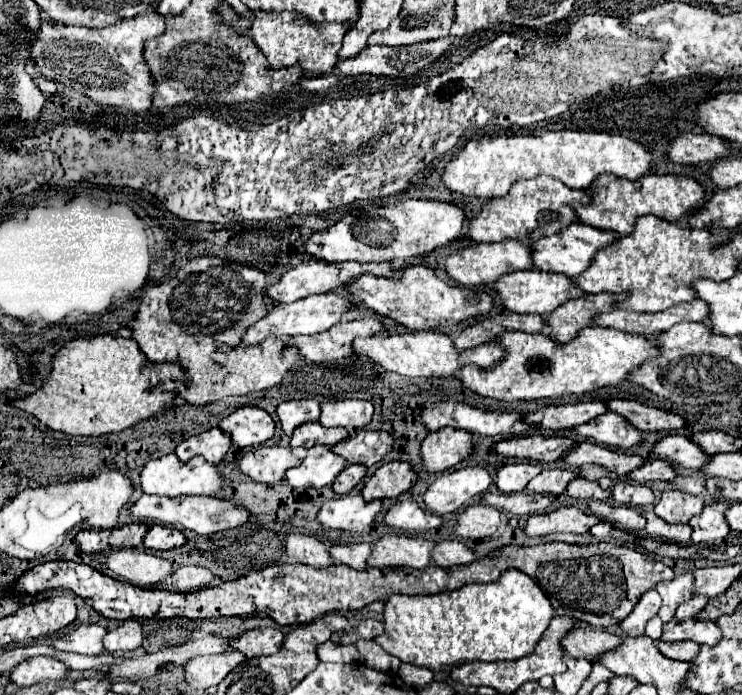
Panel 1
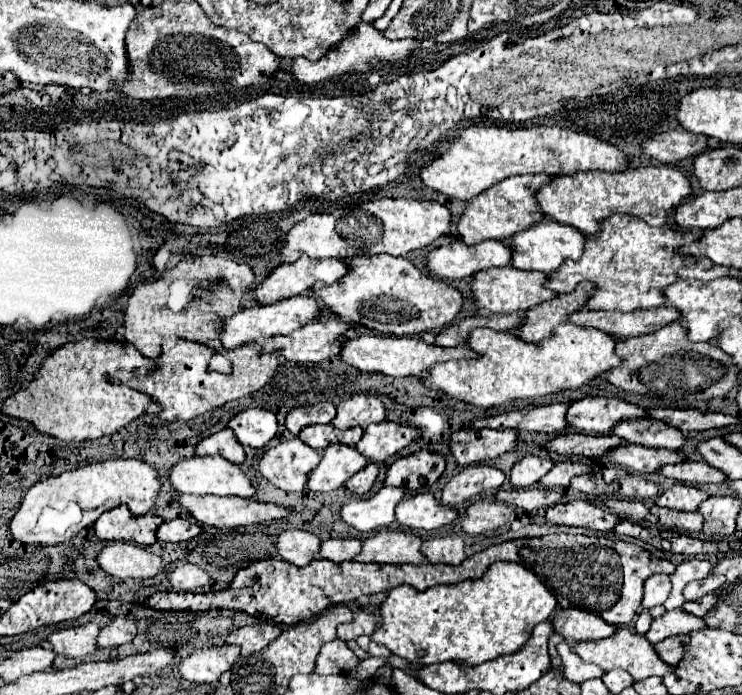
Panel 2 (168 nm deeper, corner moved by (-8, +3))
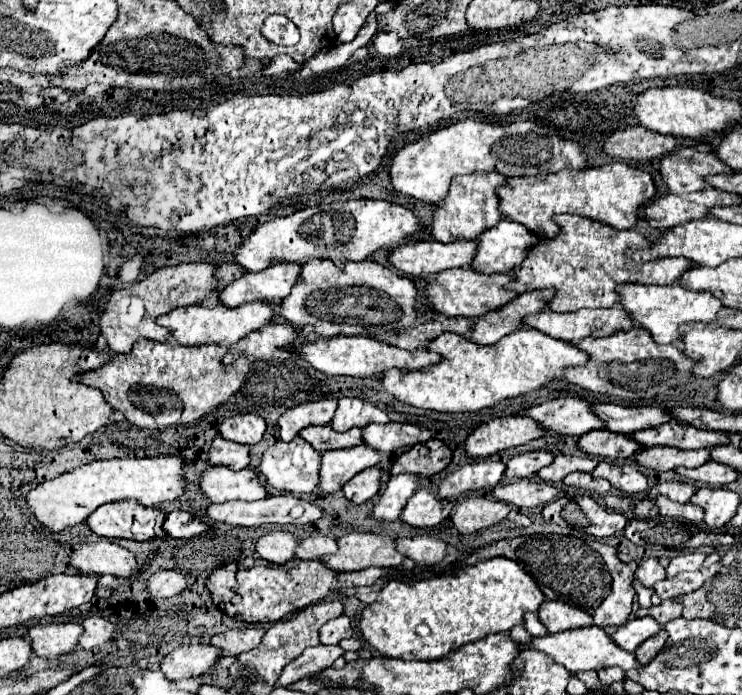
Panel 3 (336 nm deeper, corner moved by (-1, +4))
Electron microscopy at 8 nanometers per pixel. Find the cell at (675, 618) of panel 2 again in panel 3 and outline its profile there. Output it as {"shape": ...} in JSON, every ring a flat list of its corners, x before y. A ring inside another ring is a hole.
{"shape":[[653,616,633,618,631,622,619,626,619,630,613,634,613,640,627,652,633,652,641,642,655,636,659,630,663,630,663,626,657,620,653,620]]}

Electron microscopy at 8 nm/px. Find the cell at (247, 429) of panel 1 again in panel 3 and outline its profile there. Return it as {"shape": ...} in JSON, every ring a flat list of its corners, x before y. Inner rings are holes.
{"shape":[[239,414,233,418,227,418,219,432,225,440,233,440,239,444,253,446,263,438,265,432,265,420,259,414]]}

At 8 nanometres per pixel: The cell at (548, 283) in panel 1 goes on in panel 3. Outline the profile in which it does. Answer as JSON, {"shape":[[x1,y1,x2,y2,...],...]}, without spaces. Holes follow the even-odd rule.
{"shape":[[457,268,457,270,445,270,437,274,435,280,429,282,427,288,427,300,429,304,445,314,445,316,485,316,487,312,493,312,497,308,503,308,511,300,515,300,519,294,515,290,509,290,507,286,513,282,513,276,509,274,481,274,473,268]]}

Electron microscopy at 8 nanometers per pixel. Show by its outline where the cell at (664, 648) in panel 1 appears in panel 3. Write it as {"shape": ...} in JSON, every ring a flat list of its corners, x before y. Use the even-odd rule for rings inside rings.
{"shape":[[661,630,657,636,651,636,649,640,645,640,645,642,635,650,637,660,639,660,643,666,647,666,647,664,661,652,661,648,663,648,665,642,667,642,667,638,669,638,669,634,667,634,665,630]]}

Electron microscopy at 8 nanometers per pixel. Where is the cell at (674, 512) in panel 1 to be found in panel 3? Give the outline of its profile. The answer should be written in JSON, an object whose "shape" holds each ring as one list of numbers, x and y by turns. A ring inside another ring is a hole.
{"shape":[[669,480,669,482,659,482,655,486,657,494,661,496,667,496,669,500,673,502,679,502,679,504,685,504,689,502,689,498,695,494,697,486,691,484,691,482,679,482,679,480]]}

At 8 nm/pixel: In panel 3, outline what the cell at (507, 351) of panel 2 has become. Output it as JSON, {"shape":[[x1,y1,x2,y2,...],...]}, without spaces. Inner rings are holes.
{"shape":[[519,328,491,346,475,344,461,334,443,332,427,346,427,350,439,352,443,360,407,374,397,370,385,372,383,386,405,404,437,412,477,412,495,406,501,400,539,390,559,378,565,368,589,362,585,350,571,342,551,338,545,332,537,332,535,328]]}

